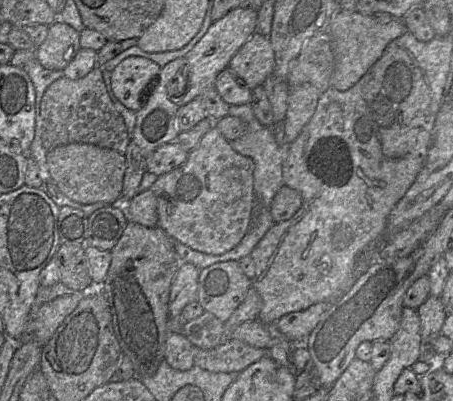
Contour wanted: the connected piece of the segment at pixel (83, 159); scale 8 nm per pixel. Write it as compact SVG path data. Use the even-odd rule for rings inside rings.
M89 143L61 145L46 154L47 168L62 194L82 204L113 204L122 195L126 158L115 150Z

